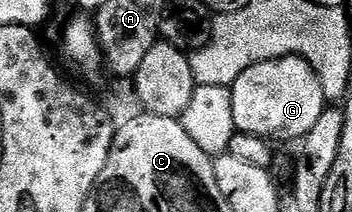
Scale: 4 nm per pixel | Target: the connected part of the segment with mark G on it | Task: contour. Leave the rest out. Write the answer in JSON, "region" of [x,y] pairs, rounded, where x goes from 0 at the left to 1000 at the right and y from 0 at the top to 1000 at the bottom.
{"region":[[[795,269],[759,297],[724,297],[679,354],[679,373],[659,401],[665,486],[665,599],[670,623],[710,627],[727,646],[778,656],[776,646],[844,646],[864,656],[872,618],[895,599],[906,542],[929,509],[918,448],[918,410],[895,354],[889,321],[855,269]]]}

